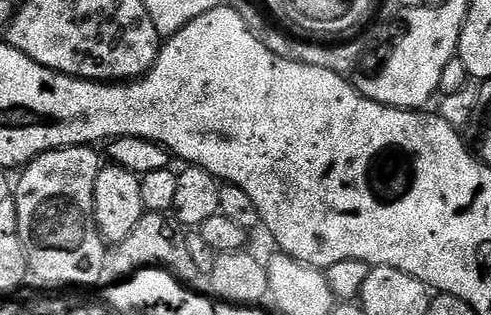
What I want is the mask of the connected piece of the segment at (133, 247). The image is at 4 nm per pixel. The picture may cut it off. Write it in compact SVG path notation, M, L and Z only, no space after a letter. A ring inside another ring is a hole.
M144 211L141 222L137 222L137 227L129 234L129 238L108 251L106 271L110 275L112 272L115 278L126 278L134 276L143 268L158 268L170 272L180 281L191 282L200 273L189 254L187 238L188 233L170 215Z

